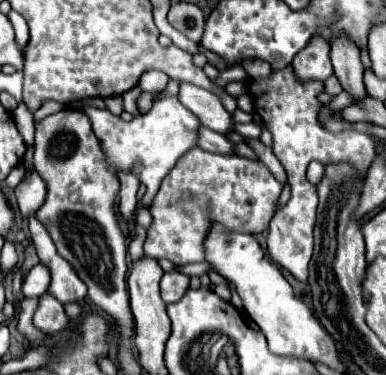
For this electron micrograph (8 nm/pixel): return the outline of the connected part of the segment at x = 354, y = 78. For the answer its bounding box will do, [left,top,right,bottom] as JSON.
[331,33,367,101]

